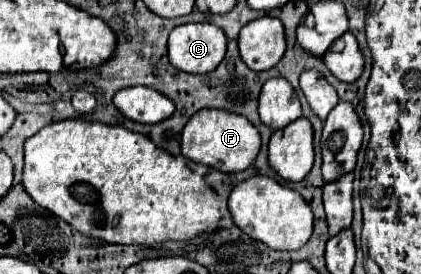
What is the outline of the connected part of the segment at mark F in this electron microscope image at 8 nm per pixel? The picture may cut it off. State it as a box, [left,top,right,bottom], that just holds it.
[182,109,260,173]

